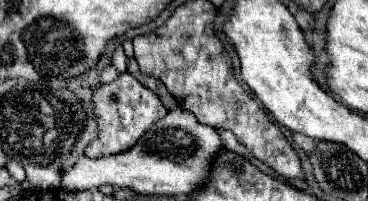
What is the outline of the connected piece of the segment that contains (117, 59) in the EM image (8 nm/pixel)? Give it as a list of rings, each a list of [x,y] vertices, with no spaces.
[[[117,44],[115,50],[113,50],[113,56],[111,56],[111,66],[117,70],[117,72],[125,72],[125,62],[127,62],[127,56],[123,52],[123,46]]]

